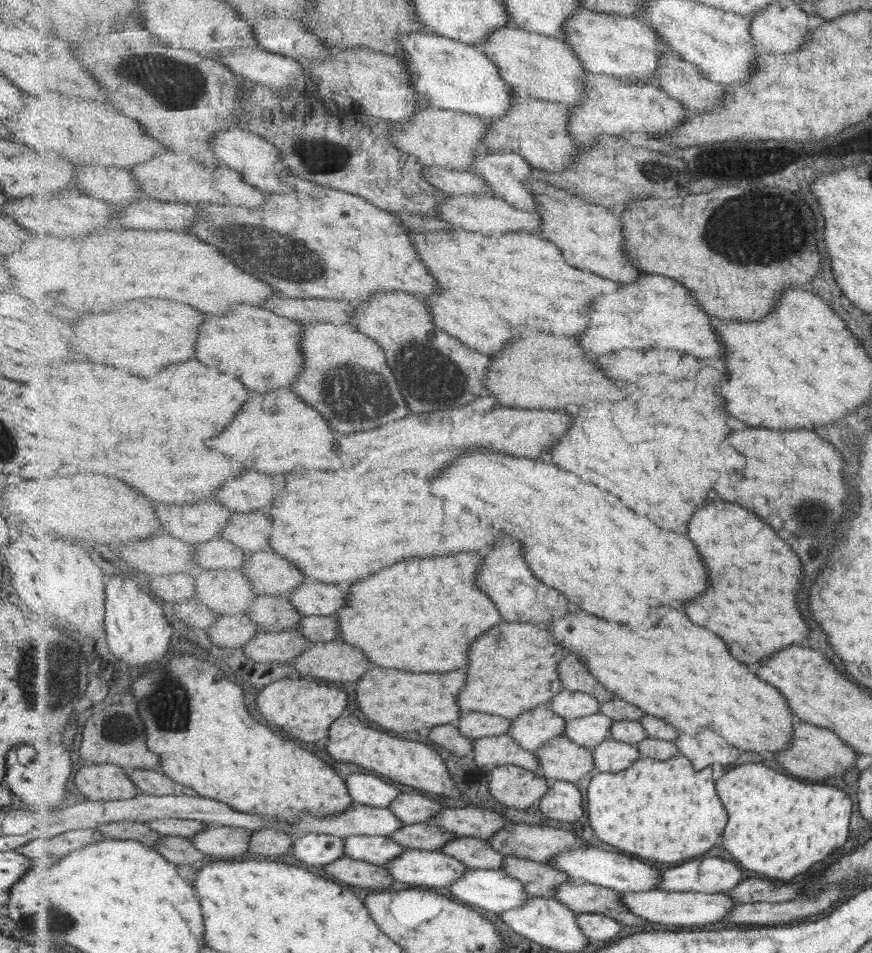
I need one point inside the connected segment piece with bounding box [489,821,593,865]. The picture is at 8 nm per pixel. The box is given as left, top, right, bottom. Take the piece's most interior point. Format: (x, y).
(520, 840)

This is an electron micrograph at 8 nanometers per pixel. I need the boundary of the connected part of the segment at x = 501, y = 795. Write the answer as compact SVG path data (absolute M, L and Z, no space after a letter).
M506 764L490 770L489 794L498 803L513 810L533 806L550 789L545 776L526 766Z

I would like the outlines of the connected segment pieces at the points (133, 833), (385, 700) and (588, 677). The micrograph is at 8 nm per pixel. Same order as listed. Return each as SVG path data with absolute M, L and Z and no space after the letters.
M130 820L101 824L95 829L103 839L135 840L152 849L157 848L159 840L164 837L161 833L153 830L148 823Z
M371 668L357 684L357 698L361 710L375 724L397 733L415 732L459 722L462 712L457 698L467 683L467 668L447 674L413 674L405 670Z
M571 654L564 658L563 662L560 662L559 672L564 689L595 695L600 703L618 698L612 690L599 682L594 674L591 674L591 669L579 654Z

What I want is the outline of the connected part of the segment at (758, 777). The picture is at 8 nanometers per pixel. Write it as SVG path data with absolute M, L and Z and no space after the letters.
M746 763L733 767L733 769L723 774L719 780L716 781L716 789L719 790L718 795L720 799L725 802L725 808L728 808L729 812L729 828L725 830L725 836L723 836L722 846L725 846L725 850L729 852L733 860L739 863L741 867L747 870L752 870L756 875L762 878L769 878L770 880L777 880L778 882L791 882L793 878L801 876L801 874L807 874L815 864L819 862L825 864L829 860L833 860L836 857L837 852L845 847L849 838L849 822L851 822L851 816L853 816L853 800L835 786L827 784L821 784L821 782L813 782L811 780L800 779L797 776L787 774L781 774L775 772L771 768L764 766L763 763Z

